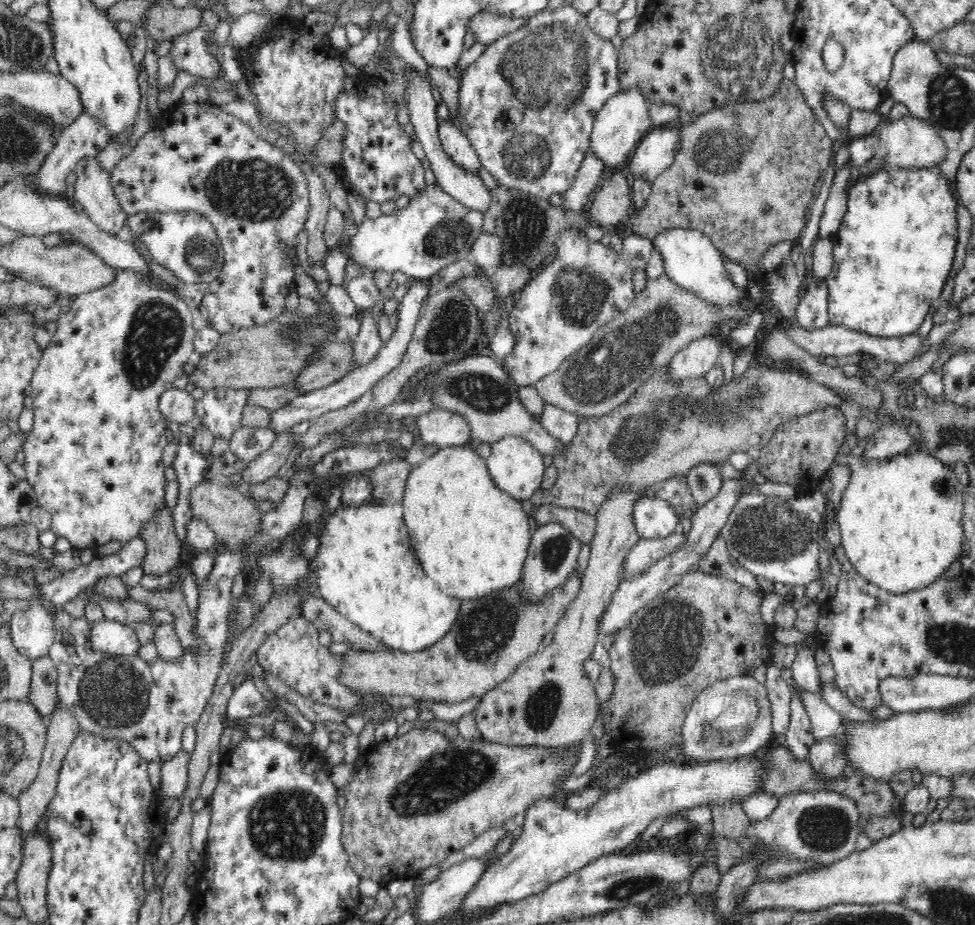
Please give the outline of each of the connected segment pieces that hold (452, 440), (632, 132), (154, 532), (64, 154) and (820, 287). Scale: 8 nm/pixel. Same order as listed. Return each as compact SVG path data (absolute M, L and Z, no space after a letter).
M438 409L416 418L416 429L424 443L440 447L471 443L470 427L464 417Z
M636 88L616 93L596 113L589 133L589 152L596 156L604 166L615 167L628 159L644 135L654 128L650 113L648 113L649 104L646 97L641 96L641 92Z
M166 505L156 512L156 518L144 524L140 538L146 542L143 574L170 574L180 564L181 545L176 535L173 515Z
M82 113L72 124L63 127L54 150L48 154L40 170L33 176L32 186L35 186L36 190L43 190L44 195L63 197L68 174L75 170L81 158L96 157L105 146L108 146L110 138L112 138L112 131L102 119L98 119L96 115Z
M811 274L808 286L795 310L795 324L804 329L822 328L830 324L828 316L828 285L826 279L816 279Z

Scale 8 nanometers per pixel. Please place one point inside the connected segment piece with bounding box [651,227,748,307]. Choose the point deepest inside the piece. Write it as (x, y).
(691, 259)

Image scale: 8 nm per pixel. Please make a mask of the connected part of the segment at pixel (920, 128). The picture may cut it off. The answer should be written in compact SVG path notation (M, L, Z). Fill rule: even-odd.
M910 114L899 120L886 119L876 130L879 139L879 151L888 167L905 169L926 169L939 165L947 150L944 144L944 135L925 120Z

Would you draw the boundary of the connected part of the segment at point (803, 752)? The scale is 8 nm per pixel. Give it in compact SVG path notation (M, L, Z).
M792 690L790 700L791 717L789 720L788 730L785 732L784 746L792 753L796 760L809 758L809 752L816 738L813 735L811 720L800 697Z

